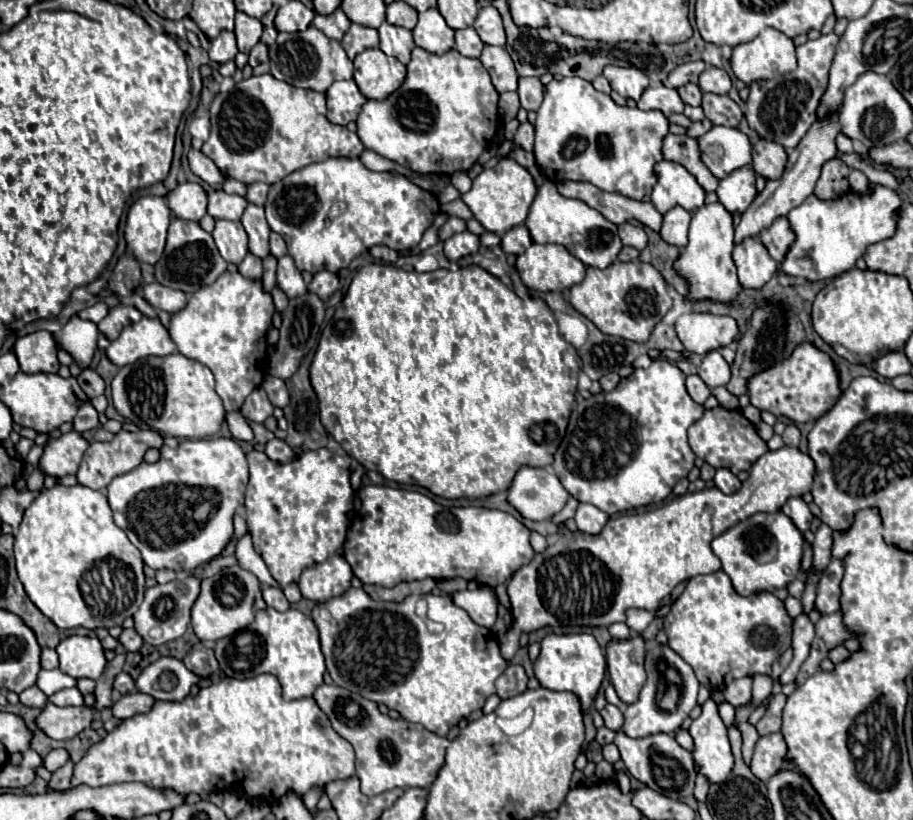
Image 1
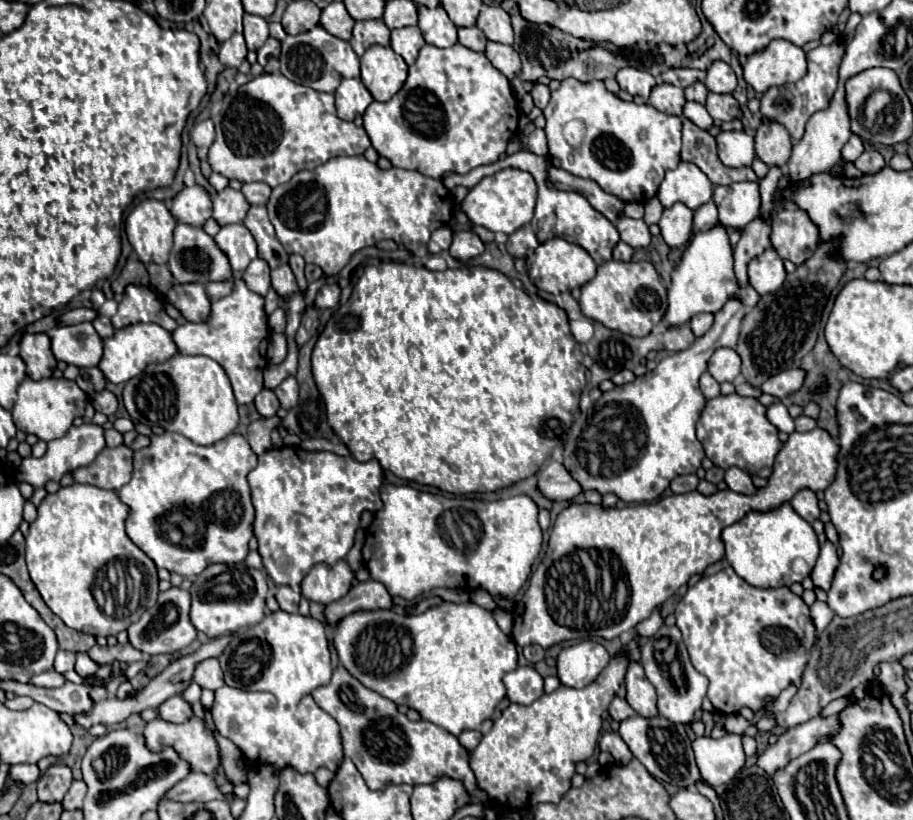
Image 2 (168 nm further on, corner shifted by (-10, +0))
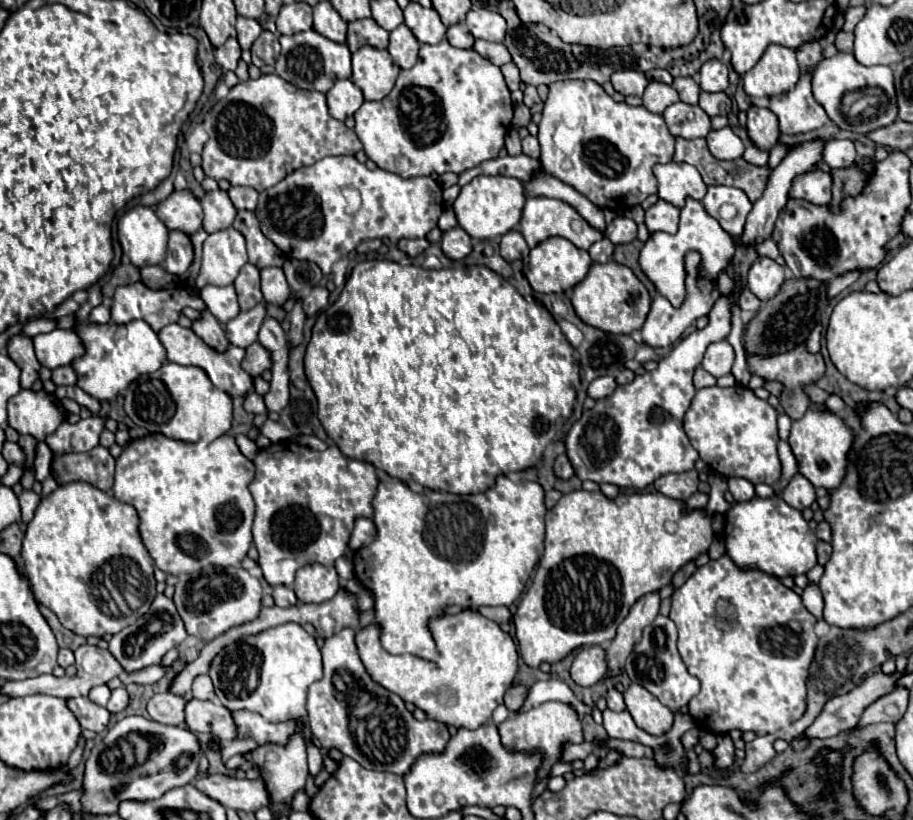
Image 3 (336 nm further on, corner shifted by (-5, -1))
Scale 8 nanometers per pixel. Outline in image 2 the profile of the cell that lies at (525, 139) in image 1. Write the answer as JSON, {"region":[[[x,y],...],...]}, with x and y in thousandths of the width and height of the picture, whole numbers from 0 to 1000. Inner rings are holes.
{"region":[[[587,156],[585,161],[581,161],[576,176],[578,176],[578,183],[585,185],[587,190],[596,190],[596,193],[600,190],[600,178],[598,178],[598,163],[596,163],[596,159]]]}

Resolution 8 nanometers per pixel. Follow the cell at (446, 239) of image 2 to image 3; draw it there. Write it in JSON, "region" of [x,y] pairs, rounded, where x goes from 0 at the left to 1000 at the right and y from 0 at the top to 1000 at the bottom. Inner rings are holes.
{"region":[[[461,289],[461,291],[441,291],[441,296],[437,296],[437,304],[444,306],[448,313],[461,311],[468,301],[470,301],[470,294],[465,289]]]}

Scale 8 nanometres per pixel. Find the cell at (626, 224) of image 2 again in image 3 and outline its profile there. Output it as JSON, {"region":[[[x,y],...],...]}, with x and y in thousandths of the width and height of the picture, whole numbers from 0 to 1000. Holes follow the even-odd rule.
{"region":[[[676,265],[671,272],[665,274],[663,289],[667,294],[671,294],[674,299],[691,296],[698,291],[698,272],[693,267],[687,267],[687,265]]]}

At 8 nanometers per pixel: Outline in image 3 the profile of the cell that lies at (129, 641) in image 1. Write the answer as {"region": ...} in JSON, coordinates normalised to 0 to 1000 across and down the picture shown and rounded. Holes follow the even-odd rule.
{"region":[[[89,787],[82,794],[82,804],[84,804],[82,813],[87,813],[87,821],[78,828],[62,828],[60,823],[43,823],[38,828],[27,828],[27,830],[8,830],[1,843],[10,850],[27,850],[27,848],[36,848],[36,845],[49,845],[49,848],[58,848],[58,850],[84,850],[84,848],[95,848],[100,838],[115,835],[124,826],[133,826],[137,821],[135,811],[117,791],[111,791],[104,787]]]}

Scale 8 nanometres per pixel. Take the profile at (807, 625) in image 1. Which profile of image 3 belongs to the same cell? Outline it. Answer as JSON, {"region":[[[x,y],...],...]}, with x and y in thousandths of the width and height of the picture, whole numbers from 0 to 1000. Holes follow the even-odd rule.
{"region":[[[884,713],[882,721],[880,721],[880,738],[893,750],[895,757],[901,757],[901,728],[899,728],[899,721],[895,713]]]}

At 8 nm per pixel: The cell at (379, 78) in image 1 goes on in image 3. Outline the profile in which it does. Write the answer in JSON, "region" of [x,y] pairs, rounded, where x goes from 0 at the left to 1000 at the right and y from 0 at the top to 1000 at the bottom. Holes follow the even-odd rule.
{"region":[[[402,55],[387,65],[384,99],[398,111],[402,123],[417,123],[430,109],[435,91],[437,82],[428,72],[426,62]]]}

